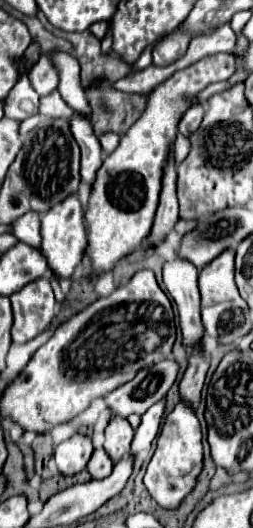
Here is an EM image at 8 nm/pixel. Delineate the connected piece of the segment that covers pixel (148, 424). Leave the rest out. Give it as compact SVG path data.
M164 399L158 401L156 405L152 405L144 415L142 415L142 423L134 433L132 439L132 447L130 447L130 455L138 455L140 451L148 451L152 439L156 437L158 429L160 429L160 419L164 413Z

